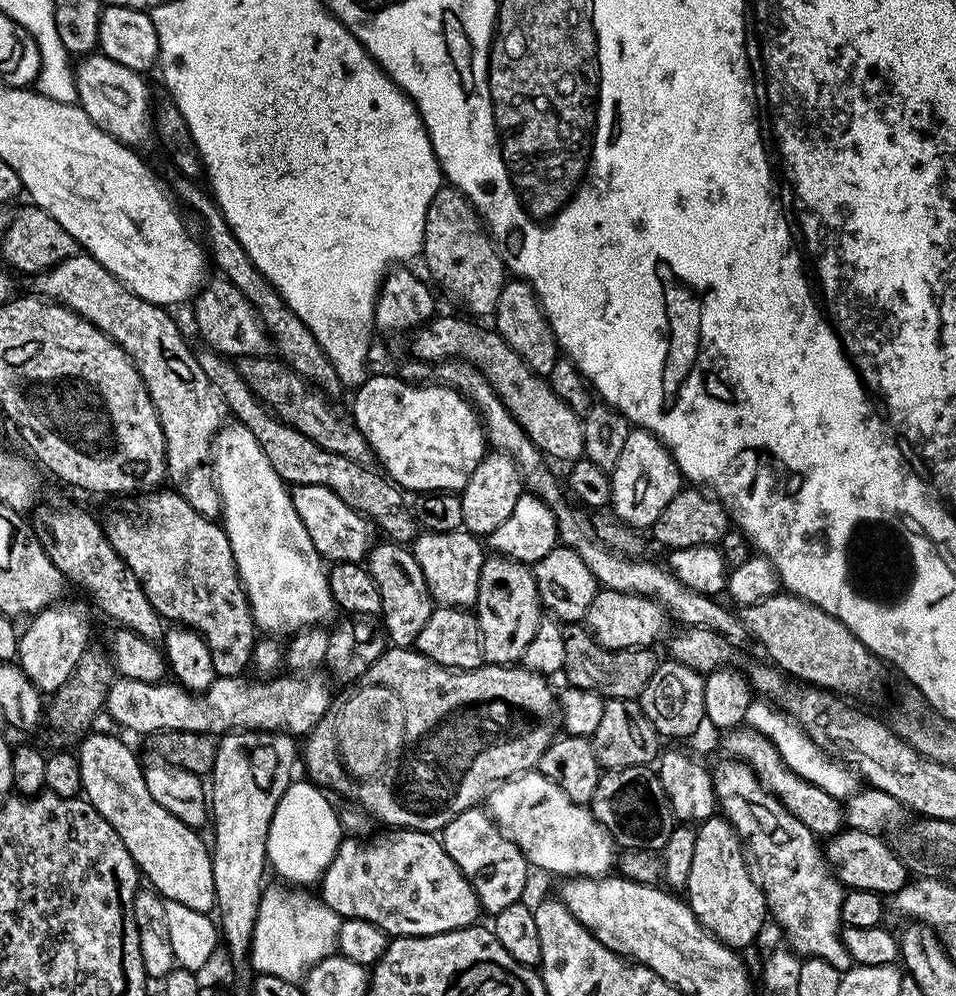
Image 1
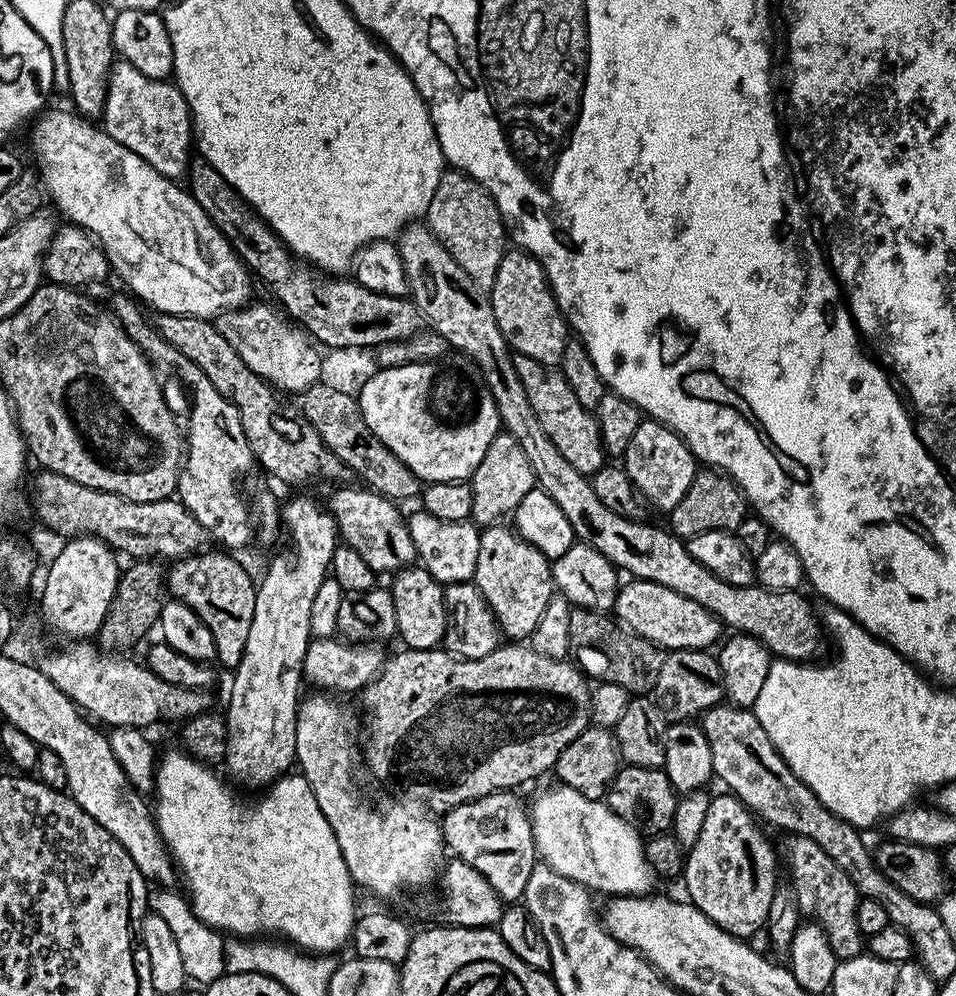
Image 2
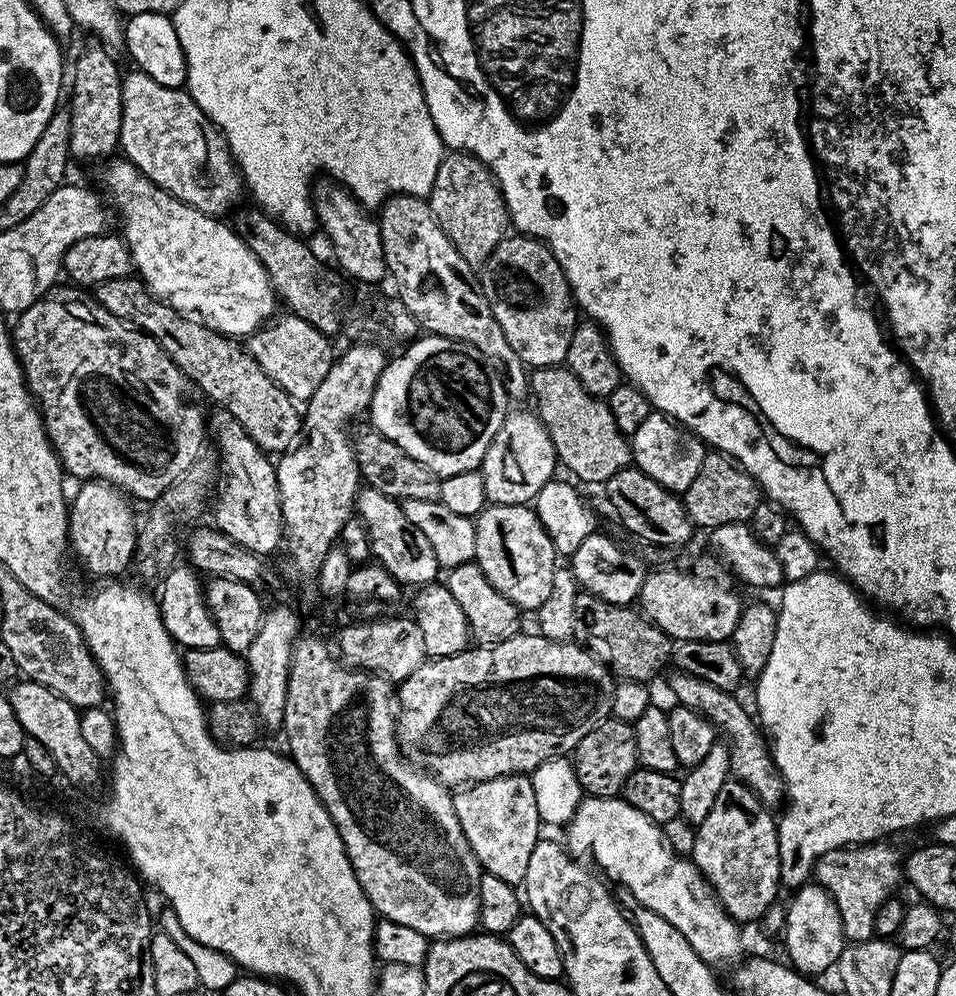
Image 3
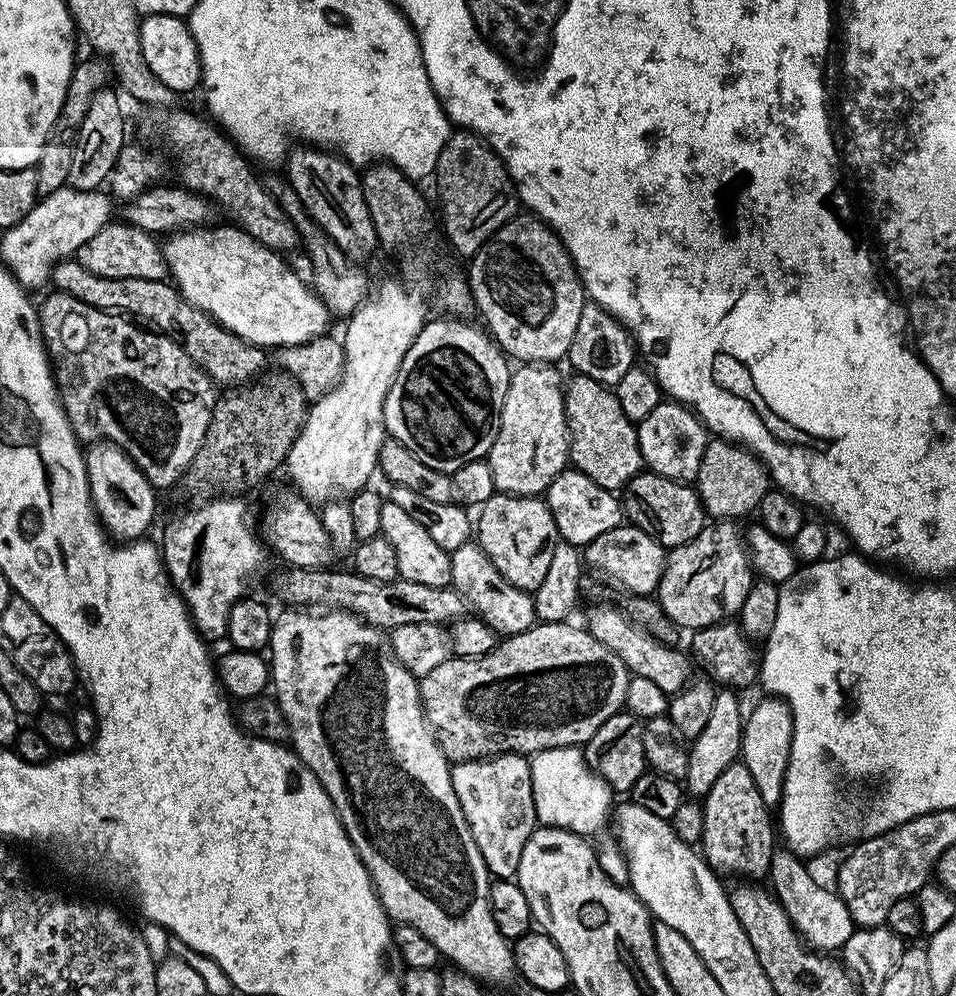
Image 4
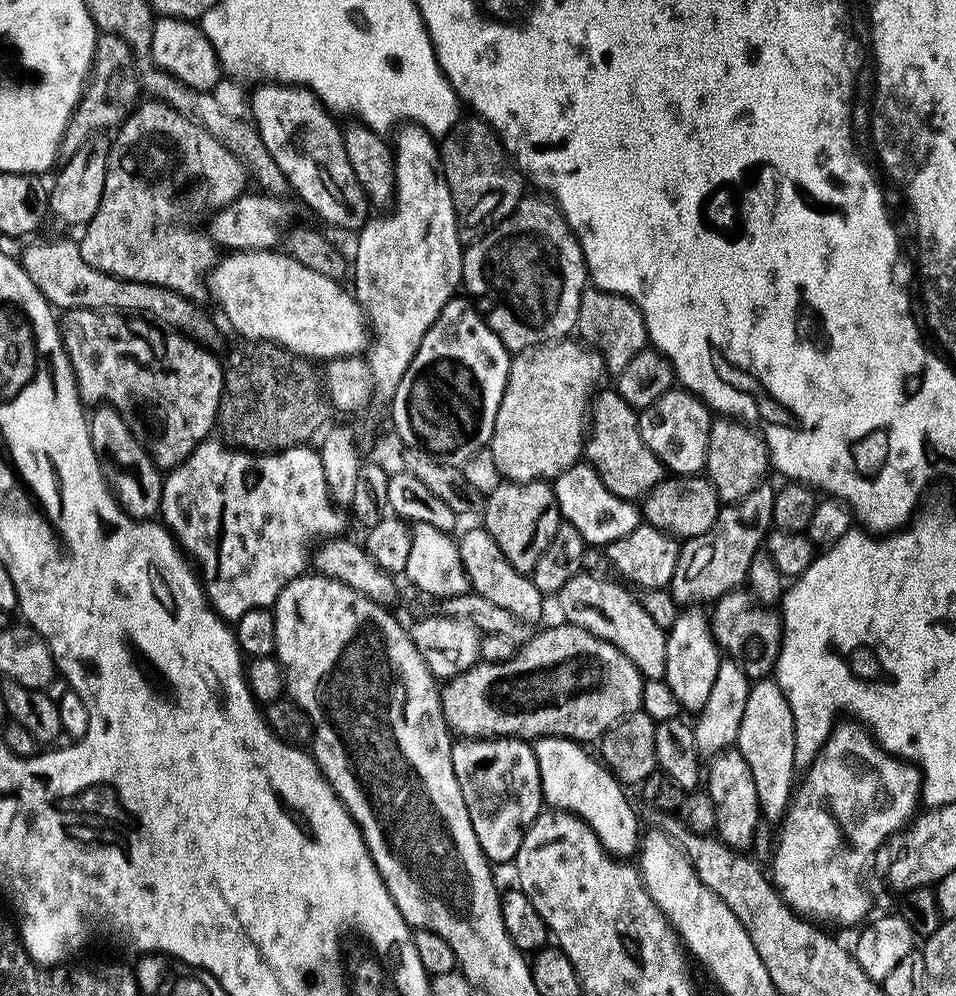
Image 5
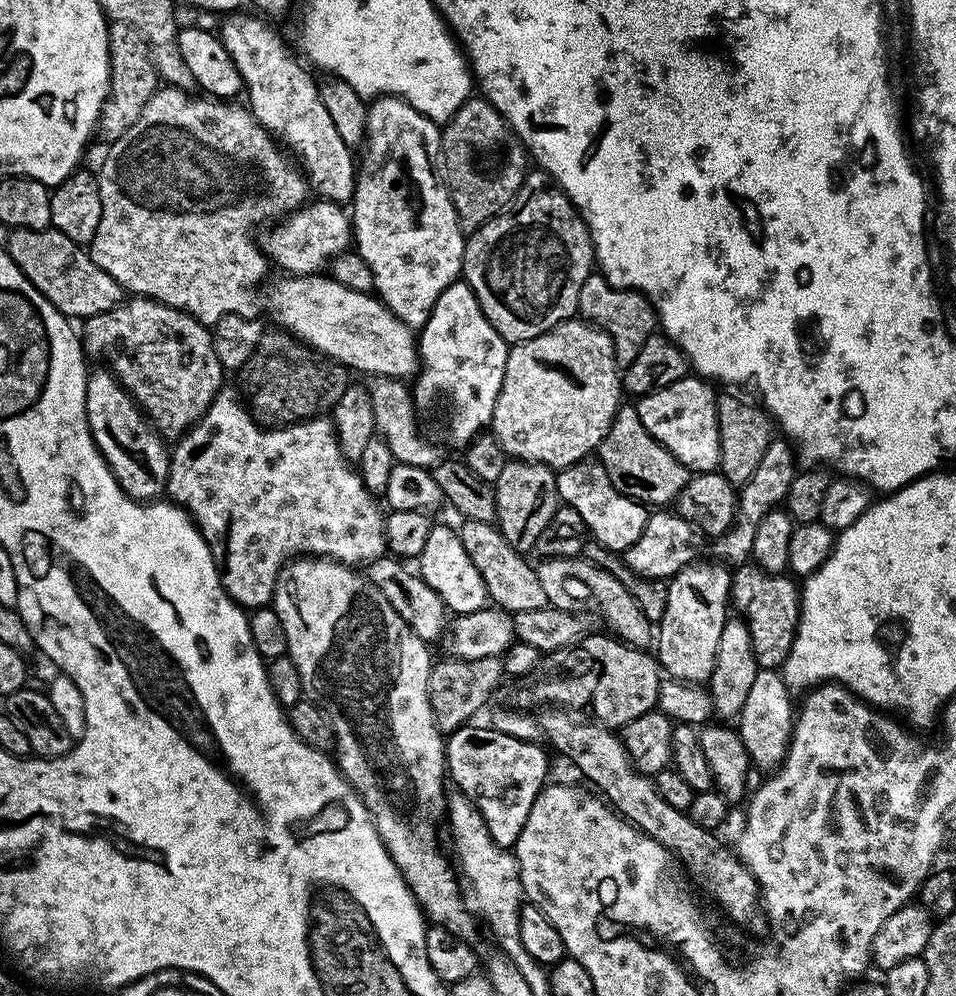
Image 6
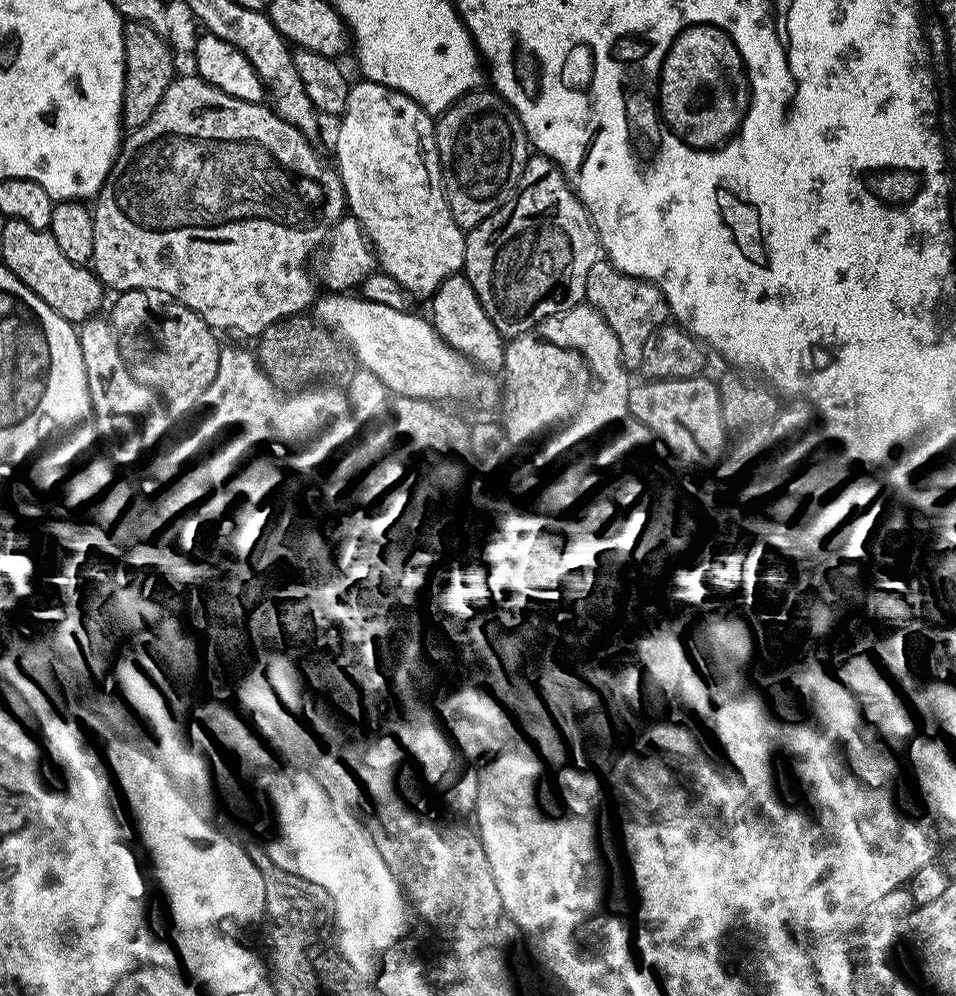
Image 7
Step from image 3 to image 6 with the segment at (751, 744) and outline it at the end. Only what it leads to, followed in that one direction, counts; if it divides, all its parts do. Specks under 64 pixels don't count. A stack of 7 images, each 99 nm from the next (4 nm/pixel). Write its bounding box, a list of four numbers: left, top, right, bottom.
[535,558,653,650]

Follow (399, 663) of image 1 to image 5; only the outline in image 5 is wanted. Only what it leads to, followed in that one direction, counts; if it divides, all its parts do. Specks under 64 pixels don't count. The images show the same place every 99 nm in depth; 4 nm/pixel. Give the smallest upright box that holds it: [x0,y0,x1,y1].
[440,622,645,742]

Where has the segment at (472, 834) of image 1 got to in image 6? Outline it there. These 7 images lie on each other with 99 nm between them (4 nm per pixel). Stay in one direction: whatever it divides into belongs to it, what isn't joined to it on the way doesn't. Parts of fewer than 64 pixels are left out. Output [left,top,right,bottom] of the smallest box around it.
[446,726,548,849]

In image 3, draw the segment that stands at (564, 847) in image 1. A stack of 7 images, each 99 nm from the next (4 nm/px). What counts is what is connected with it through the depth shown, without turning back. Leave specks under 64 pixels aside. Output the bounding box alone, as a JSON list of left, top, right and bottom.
[566,795,741,966]

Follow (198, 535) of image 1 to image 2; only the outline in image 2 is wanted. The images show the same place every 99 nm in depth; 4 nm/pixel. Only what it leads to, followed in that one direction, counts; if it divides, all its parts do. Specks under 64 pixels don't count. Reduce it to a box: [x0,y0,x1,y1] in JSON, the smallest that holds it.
[166,550,257,670]

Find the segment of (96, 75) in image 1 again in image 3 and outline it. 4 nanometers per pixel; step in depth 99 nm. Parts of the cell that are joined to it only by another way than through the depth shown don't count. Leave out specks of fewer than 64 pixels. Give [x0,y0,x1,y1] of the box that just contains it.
[119,70,246,217]

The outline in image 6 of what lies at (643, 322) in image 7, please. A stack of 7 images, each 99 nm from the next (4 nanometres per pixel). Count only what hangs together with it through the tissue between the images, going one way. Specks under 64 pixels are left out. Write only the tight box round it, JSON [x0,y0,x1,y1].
[578,274,658,369]

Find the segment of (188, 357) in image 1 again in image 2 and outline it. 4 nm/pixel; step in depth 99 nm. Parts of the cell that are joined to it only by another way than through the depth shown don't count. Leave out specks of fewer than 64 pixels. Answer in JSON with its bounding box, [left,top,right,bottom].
[111,295,254,549]

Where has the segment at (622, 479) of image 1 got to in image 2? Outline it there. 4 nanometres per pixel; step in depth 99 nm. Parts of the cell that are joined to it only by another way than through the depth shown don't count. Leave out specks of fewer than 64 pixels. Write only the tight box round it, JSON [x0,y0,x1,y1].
[622,418,698,514]

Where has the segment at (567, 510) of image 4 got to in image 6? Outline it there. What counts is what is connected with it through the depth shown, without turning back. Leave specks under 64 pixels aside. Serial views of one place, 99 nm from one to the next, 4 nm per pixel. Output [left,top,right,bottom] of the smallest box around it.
[556,458,650,553]

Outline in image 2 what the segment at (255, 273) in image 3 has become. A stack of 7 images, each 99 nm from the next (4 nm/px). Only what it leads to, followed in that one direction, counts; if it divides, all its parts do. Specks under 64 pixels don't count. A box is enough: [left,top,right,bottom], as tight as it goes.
[31,111,252,318]

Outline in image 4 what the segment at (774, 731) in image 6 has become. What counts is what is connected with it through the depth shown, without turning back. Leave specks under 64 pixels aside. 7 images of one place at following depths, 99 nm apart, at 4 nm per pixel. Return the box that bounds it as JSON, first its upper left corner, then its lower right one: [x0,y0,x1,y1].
[742,696,854,954]

